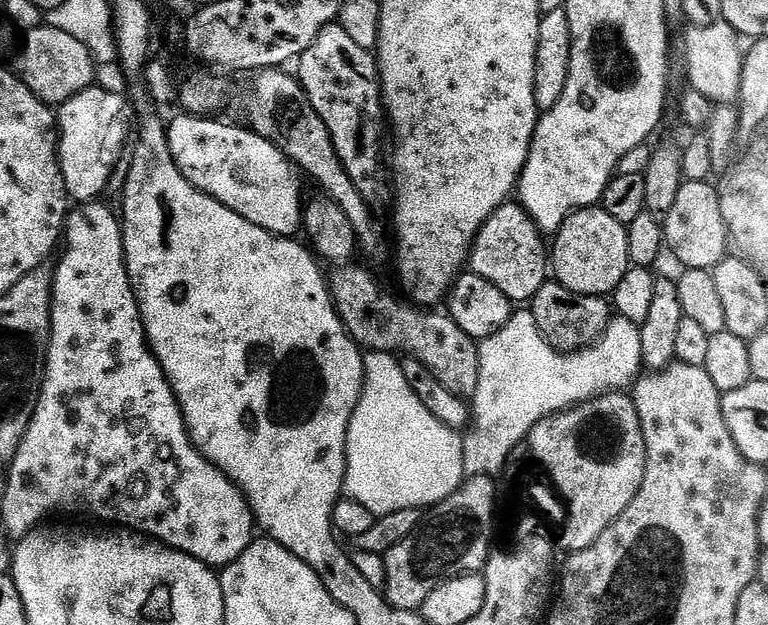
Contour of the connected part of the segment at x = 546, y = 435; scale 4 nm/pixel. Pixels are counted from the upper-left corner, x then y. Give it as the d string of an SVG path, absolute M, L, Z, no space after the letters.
M620 392L605 394L577 404L567 412L548 416L533 426L526 444L532 447L532 456L536 459L533 461L539 467L556 472L560 488L564 488L564 492L568 492L568 500L572 500L572 524L568 524L568 536L564 536L564 554L581 552L594 546L594 542L598 542L600 535L622 515L626 506L634 502L642 486L646 470L646 442L636 401L631 395Z

